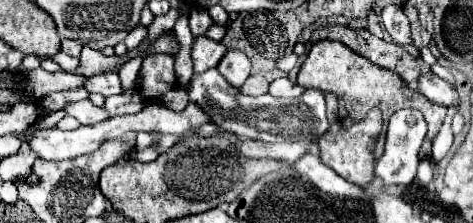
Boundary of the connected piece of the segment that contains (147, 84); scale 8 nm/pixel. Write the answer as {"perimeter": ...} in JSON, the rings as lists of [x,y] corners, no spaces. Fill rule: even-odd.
{"perimeter":[[[153,53],[145,57],[139,77],[141,77],[139,83],[141,97],[163,97],[167,91],[175,87],[175,83],[171,81],[177,81],[173,69],[173,55]]]}

